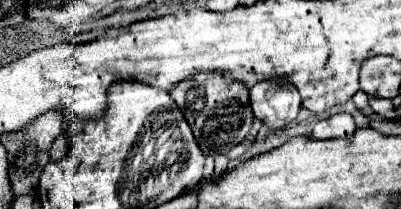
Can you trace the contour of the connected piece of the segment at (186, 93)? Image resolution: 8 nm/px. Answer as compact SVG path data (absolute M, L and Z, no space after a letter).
M200 72L178 82L170 94L182 110L186 122L194 132L198 146L206 156L228 154L250 132L254 116L250 110L248 86L244 86L242 82L226 80L220 72Z

